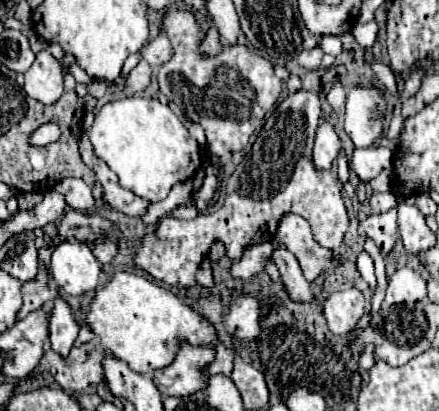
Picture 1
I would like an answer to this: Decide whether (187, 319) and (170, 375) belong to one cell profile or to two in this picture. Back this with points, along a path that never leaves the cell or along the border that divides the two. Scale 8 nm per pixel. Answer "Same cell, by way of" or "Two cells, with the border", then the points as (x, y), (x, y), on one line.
Two cells, with the border (150, 374), (155, 370), (169, 366), (173, 362), (179, 349), (180, 339), (185, 339), (192, 345), (209, 345)

